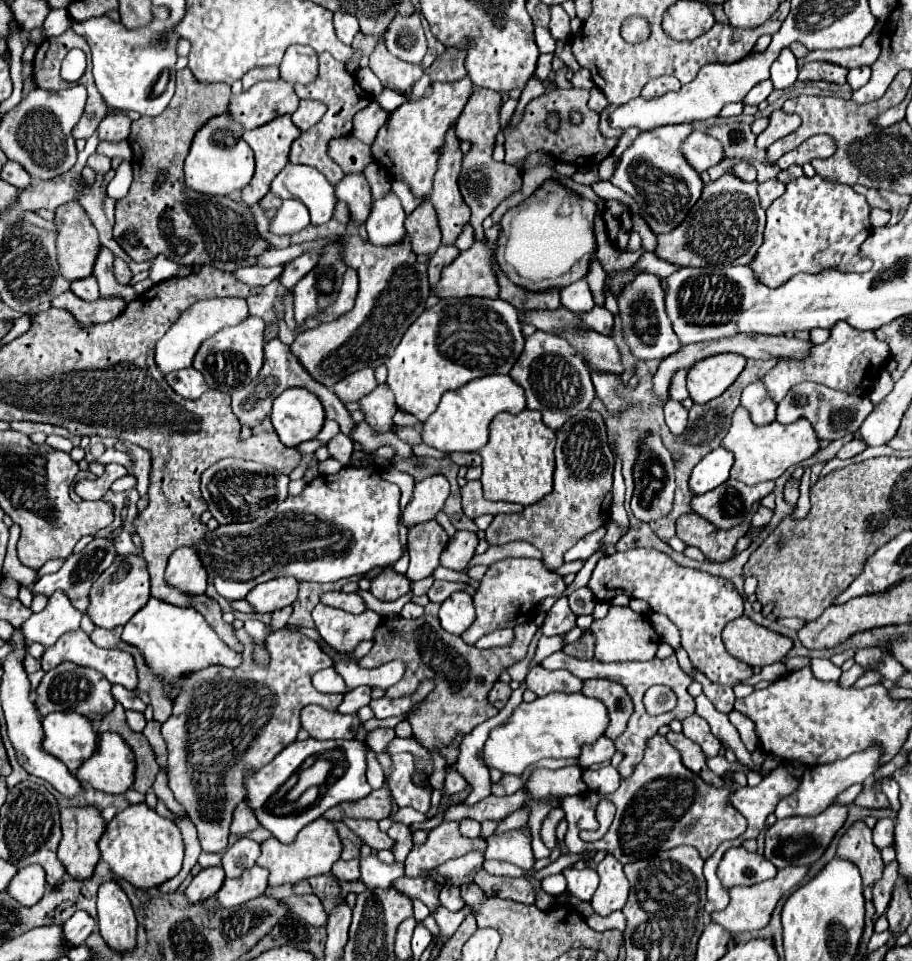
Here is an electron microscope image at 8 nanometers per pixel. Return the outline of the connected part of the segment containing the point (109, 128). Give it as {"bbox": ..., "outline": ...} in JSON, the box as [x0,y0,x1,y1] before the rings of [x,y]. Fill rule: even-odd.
{"bbox":[97,113,131,141],"outline":[[[109,113],[97,127],[97,133],[101,141],[123,141],[129,137],[131,131],[131,119],[125,113]]]}

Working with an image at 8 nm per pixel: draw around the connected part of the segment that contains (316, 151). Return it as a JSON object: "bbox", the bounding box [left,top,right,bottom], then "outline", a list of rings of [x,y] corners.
{"bbox":[289,53,369,185],"outline":[[[321,53],[319,55],[319,73],[317,79],[309,85],[295,85],[295,91],[301,99],[317,99],[321,103],[327,105],[327,113],[321,117],[319,123],[315,123],[309,131],[301,133],[293,145],[291,145],[291,155],[289,161],[291,163],[301,163],[301,165],[311,165],[315,169],[319,169],[333,185],[345,175],[341,171],[341,167],[327,155],[327,145],[331,139],[341,137],[341,135],[349,135],[351,127],[353,127],[353,115],[357,111],[361,111],[363,107],[369,105],[369,93],[363,91],[357,83],[357,79],[345,69],[343,63],[337,63],[329,53]]]}

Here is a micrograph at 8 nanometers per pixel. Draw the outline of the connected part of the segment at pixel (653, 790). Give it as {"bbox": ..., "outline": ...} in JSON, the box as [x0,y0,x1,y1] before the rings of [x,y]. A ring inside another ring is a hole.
{"bbox":[561,735,747,865],"outline":[[[653,735],[647,741],[643,761],[635,767],[635,773],[629,779],[623,779],[615,793],[607,795],[607,799],[611,799],[617,807],[617,815],[611,831],[607,831],[603,839],[595,843],[585,843],[579,839],[579,831],[587,829],[587,821],[591,821],[591,815],[601,799],[597,791],[561,799],[561,807],[567,813],[569,823],[565,845],[569,847],[569,853],[575,855],[607,851],[623,865],[635,863],[637,859],[649,859],[649,855],[673,849],[675,845],[693,845],[703,859],[709,859],[717,845],[727,839],[741,837],[747,829],[745,817],[727,803],[731,787],[731,781],[725,781],[723,789],[707,785],[701,777],[683,767],[679,751],[671,747],[663,735]],[[687,825],[691,825],[689,831],[685,831]]]}

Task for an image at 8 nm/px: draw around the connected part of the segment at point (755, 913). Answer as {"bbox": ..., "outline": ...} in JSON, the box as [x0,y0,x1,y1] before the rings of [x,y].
{"bbox":[711,867,809,933],"outline":[[[785,867],[777,873],[775,879],[771,881],[763,881],[761,885],[749,885],[749,887],[733,887],[731,889],[731,901],[723,911],[717,911],[711,915],[713,923],[719,923],[721,927],[725,927],[729,933],[743,933],[743,931],[757,931],[761,927],[765,927],[771,919],[771,913],[775,909],[775,905],[779,903],[779,899],[793,887],[797,887],[801,883],[801,879],[807,875],[809,867]]]}

